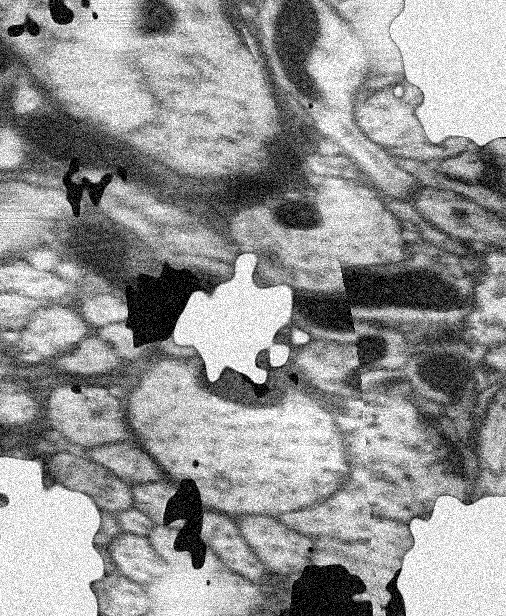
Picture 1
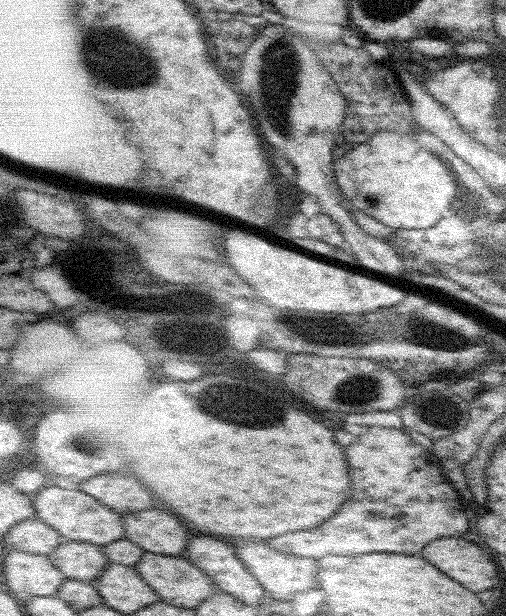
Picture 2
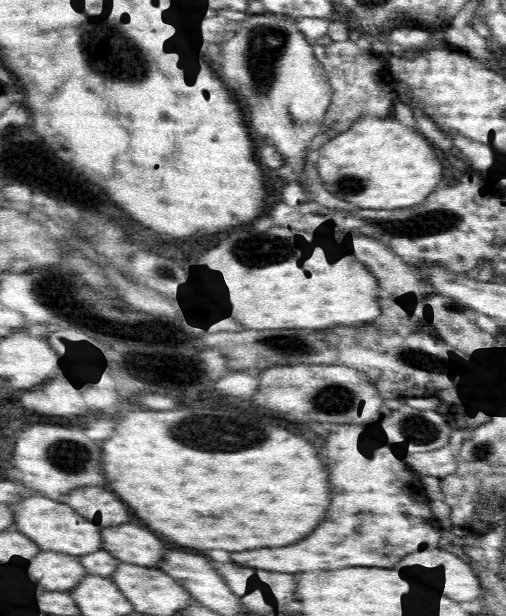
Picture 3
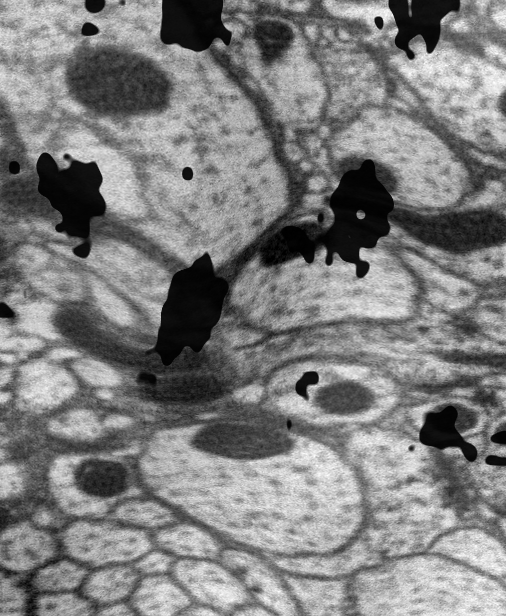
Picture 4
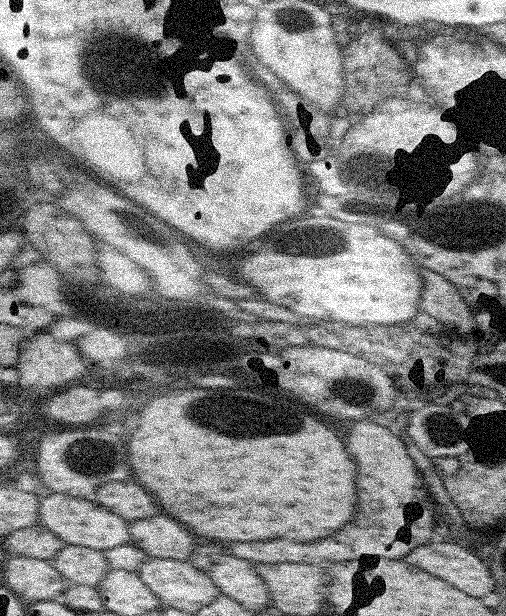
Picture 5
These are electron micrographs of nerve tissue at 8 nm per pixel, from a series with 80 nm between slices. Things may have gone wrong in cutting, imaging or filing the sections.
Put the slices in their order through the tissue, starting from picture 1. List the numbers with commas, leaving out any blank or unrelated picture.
1, 2, 3, 4, 5

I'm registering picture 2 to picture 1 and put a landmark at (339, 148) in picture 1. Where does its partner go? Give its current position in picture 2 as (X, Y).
(315, 210)

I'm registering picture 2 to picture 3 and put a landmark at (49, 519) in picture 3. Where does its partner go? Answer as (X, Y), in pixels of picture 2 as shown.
(74, 507)

